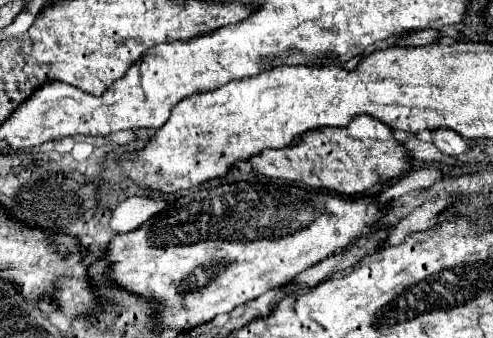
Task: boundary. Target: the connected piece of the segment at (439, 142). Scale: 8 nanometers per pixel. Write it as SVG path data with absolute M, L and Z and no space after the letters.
M454 130L432 132L432 142L446 156L460 156L460 154L468 152L468 148L470 148L470 144L462 136L458 136Z

